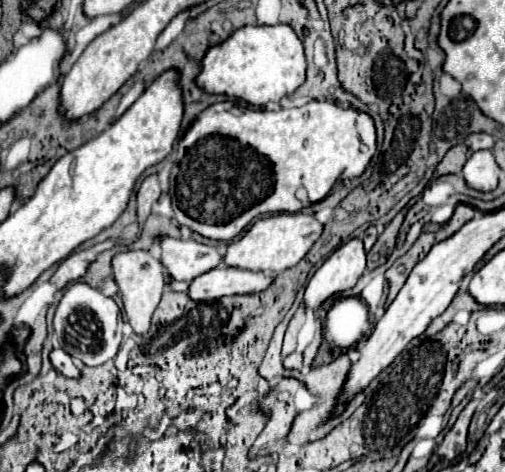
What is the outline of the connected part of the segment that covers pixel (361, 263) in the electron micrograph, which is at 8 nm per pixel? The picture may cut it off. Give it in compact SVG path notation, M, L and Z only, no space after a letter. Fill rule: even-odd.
M359 238L337 248L309 280L303 306L317 310L329 296L353 288L365 270L365 262L363 242Z

